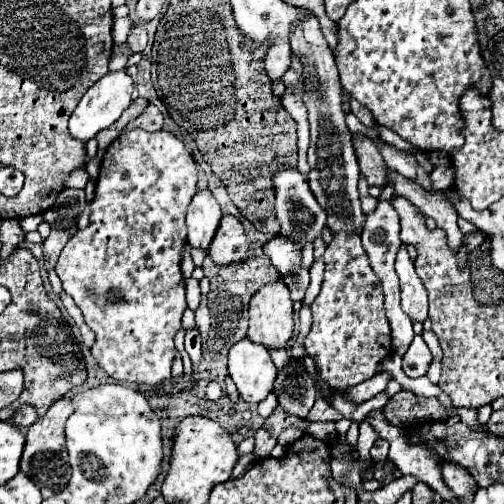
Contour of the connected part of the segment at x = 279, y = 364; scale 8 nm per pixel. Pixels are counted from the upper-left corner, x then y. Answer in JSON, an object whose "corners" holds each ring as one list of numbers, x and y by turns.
{"corners":[[272,349,269,350,269,353,273,363,279,371,286,369,288,363,288,353,285,349]]}

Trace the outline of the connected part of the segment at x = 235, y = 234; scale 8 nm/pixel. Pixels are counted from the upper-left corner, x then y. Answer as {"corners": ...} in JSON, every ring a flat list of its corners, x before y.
{"corners":[[232,215,222,217,216,237,210,243,208,255,218,267,248,259,248,239,246,239,242,223,236,217]]}

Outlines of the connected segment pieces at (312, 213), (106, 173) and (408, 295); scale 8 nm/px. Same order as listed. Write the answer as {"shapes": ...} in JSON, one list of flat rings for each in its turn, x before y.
{"shapes":[[[282,169,274,175,272,181,276,185,276,217,282,227,280,233,304,247,308,241,314,241,322,233,322,227,326,223,326,211,318,205,316,197,312,195,308,183,298,173,298,169]],[[134,129,126,135,120,135,108,149,100,167,100,177,96,183,96,197,90,205,90,223,86,229,78,231,64,247,58,263,56,263,56,273,62,281,64,291,76,301,76,305,80,307,86,325,96,333,96,343,92,347,92,355,94,359,100,363,100,367,116,381,130,381,130,383,148,383,148,385,156,385,162,383,166,379,170,379,170,367,172,367,172,357,176,353,174,347,174,335,180,329,180,319,182,313,186,309,186,293,184,293,184,277,180,271,180,253,184,249,186,243,186,209,194,197,194,191,198,191,196,187,198,183,198,171,196,171,196,163,192,159,192,155,186,151,184,143,168,133,168,131,142,131,142,129]],[[406,245,400,247,396,257,396,273,400,277,400,293,402,293,402,309,412,321,424,321,428,317,428,293,414,271]]]}

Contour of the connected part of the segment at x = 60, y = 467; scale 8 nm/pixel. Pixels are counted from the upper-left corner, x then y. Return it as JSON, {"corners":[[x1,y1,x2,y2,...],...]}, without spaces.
{"corners":[[62,397,26,433,26,447,24,447,24,455,20,461,20,469,34,481,34,485,38,485,44,499,48,499,54,493,60,493,70,481,68,451,62,451,66,449,64,427,66,427,66,419,70,417,70,413,74,413,74,407,70,405,68,397]]}

